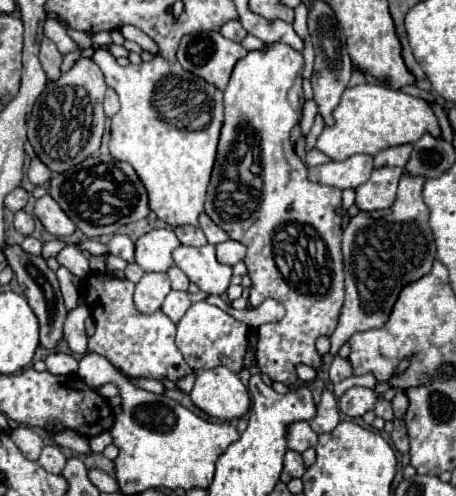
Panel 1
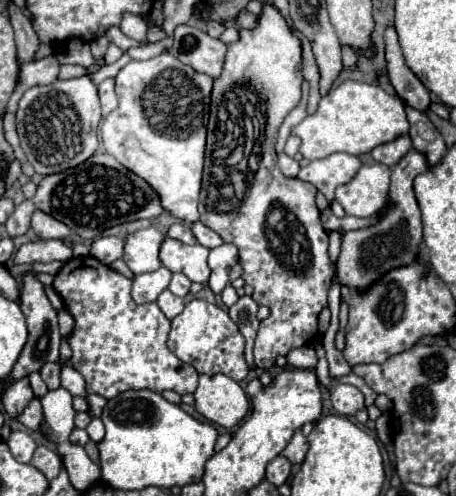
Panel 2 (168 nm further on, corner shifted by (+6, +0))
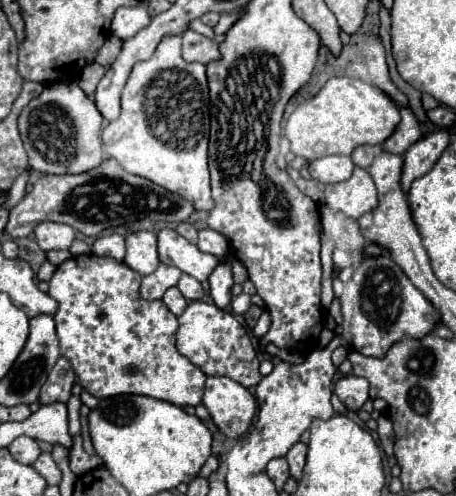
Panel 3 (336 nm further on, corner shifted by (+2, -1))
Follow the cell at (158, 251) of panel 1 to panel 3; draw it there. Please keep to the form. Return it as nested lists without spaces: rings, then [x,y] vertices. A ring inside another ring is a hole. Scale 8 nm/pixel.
[[[132,232],[126,238],[124,262],[142,276],[152,274],[160,264],[158,252],[156,252],[156,234],[154,232]]]

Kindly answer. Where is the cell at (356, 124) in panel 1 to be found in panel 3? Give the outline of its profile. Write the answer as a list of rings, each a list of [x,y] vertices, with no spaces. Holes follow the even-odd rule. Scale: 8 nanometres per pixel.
[[[330,78],[316,96],[298,104],[298,108],[290,114],[286,122],[284,134],[290,140],[294,156],[316,160],[330,154],[350,154],[356,146],[362,144],[384,144],[384,140],[394,132],[398,122],[400,122],[398,106],[390,98],[386,98],[386,94],[380,88],[356,78]]]

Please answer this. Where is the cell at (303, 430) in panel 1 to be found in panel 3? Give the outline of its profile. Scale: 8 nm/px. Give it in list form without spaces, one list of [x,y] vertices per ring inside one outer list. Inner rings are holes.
[[[296,442],[286,454],[286,460],[288,460],[288,466],[290,466],[290,476],[294,480],[300,480],[300,476],[302,476],[302,470],[304,470],[304,464],[306,464],[306,452],[308,452],[308,446],[302,444],[302,442]]]

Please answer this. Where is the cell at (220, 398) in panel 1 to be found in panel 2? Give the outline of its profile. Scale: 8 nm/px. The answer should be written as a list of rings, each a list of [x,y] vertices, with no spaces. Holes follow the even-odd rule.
[[[216,373],[200,375],[198,389],[194,391],[194,407],[212,423],[234,427],[246,417],[250,401],[244,389],[234,379]]]

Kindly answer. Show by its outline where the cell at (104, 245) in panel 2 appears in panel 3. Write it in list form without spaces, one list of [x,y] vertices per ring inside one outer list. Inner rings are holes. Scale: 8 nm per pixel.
[[[112,234],[112,236],[104,236],[104,238],[96,238],[92,244],[92,254],[124,260],[124,236]]]

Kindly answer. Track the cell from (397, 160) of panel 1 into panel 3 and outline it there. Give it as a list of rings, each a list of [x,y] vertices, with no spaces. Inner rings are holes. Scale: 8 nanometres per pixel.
[[[400,108],[400,116],[402,116],[402,120],[396,126],[394,134],[382,144],[384,150],[392,152],[392,154],[404,154],[422,136],[420,122],[410,108]]]

